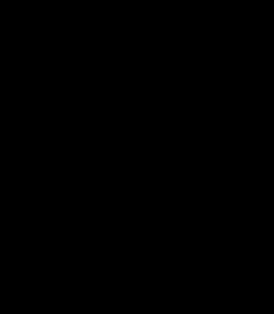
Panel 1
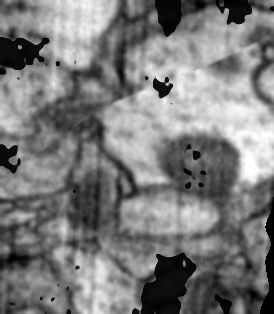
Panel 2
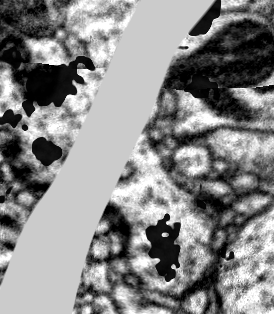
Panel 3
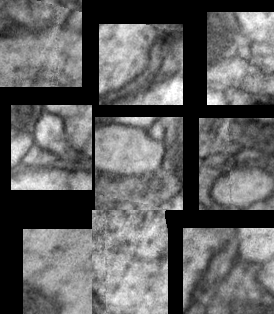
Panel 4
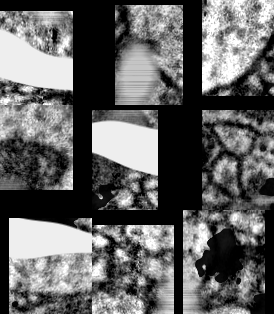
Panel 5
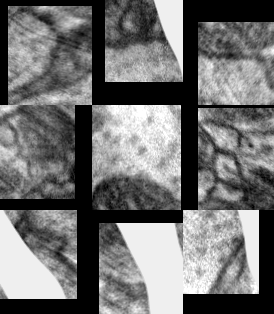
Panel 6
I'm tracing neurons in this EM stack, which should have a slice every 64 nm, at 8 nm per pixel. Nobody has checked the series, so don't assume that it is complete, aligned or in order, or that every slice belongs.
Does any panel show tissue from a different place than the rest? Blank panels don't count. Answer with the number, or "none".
3

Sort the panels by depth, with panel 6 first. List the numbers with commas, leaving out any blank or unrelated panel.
6, 5, 4, 2

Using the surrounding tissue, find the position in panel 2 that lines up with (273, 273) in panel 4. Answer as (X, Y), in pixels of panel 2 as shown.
(57, 79)

